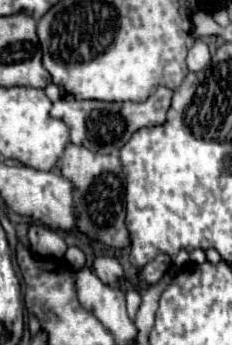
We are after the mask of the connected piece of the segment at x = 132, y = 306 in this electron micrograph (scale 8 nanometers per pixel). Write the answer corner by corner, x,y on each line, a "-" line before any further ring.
131,289
131,291
127,293
127,313
131,315
131,319
135,319
139,305
141,305
141,295
139,295
135,289

